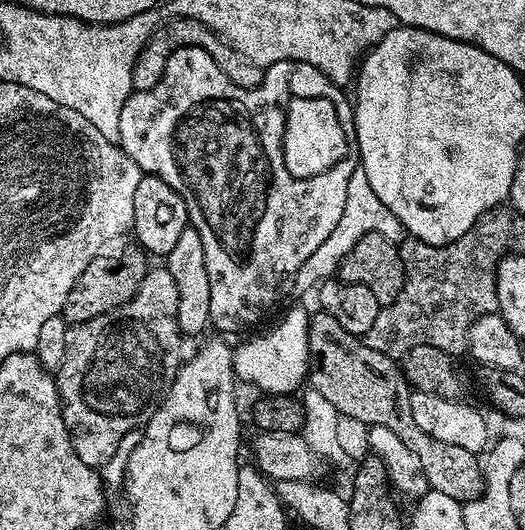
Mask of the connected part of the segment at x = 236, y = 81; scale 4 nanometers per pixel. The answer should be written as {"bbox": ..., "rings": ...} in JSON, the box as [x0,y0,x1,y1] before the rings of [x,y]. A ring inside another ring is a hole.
{"bbox":[133,16,263,92],"rings":[[[178,16],[166,19],[157,31],[150,36],[145,49],[139,54],[139,58],[133,67],[134,92],[151,90],[151,86],[155,86],[159,82],[159,78],[165,73],[167,58],[176,48],[202,48],[207,50],[207,54],[211,54],[211,58],[219,66],[219,70],[223,70],[223,74],[227,74],[227,78],[235,86],[252,90],[261,85],[263,70],[246,60],[234,45],[222,40],[217,33],[212,32],[207,26],[203,26],[203,22],[199,22],[195,18]]]}

